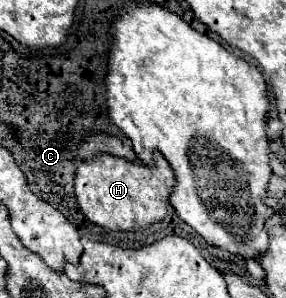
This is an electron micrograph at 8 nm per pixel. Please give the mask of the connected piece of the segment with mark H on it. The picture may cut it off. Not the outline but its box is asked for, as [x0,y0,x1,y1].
[74,155,174,231]

